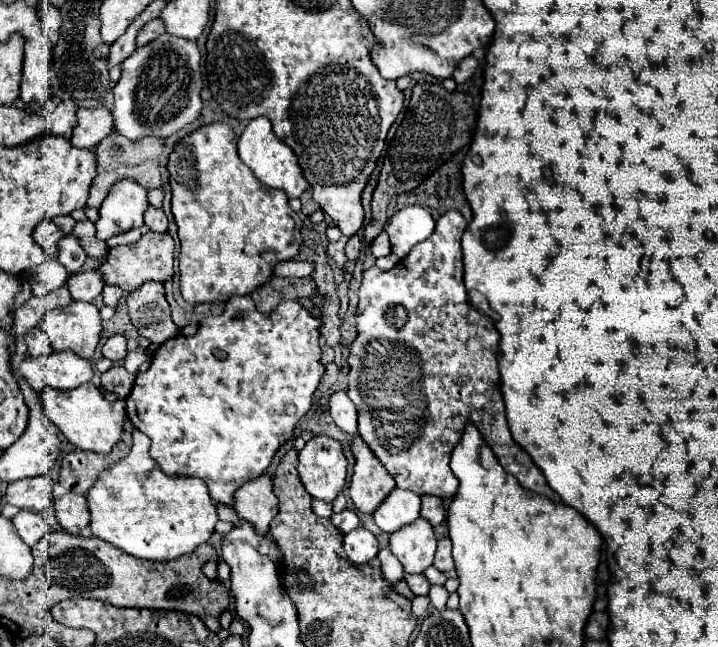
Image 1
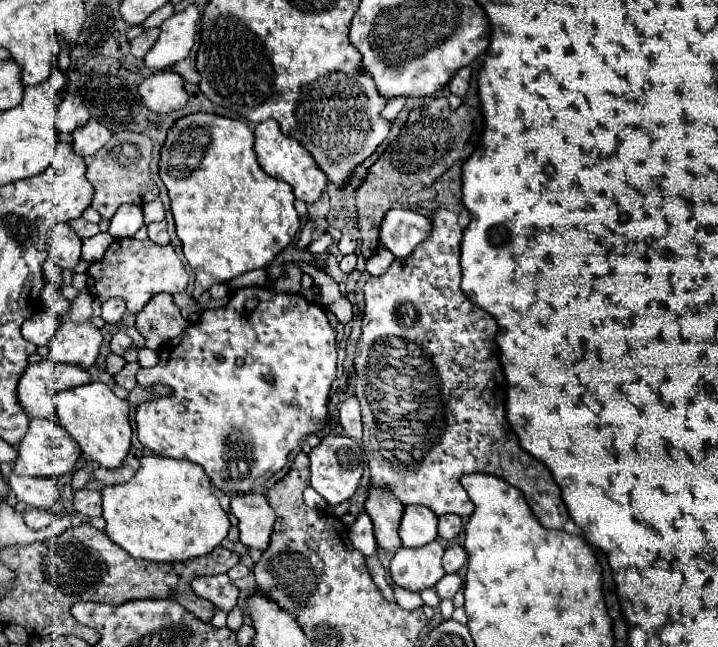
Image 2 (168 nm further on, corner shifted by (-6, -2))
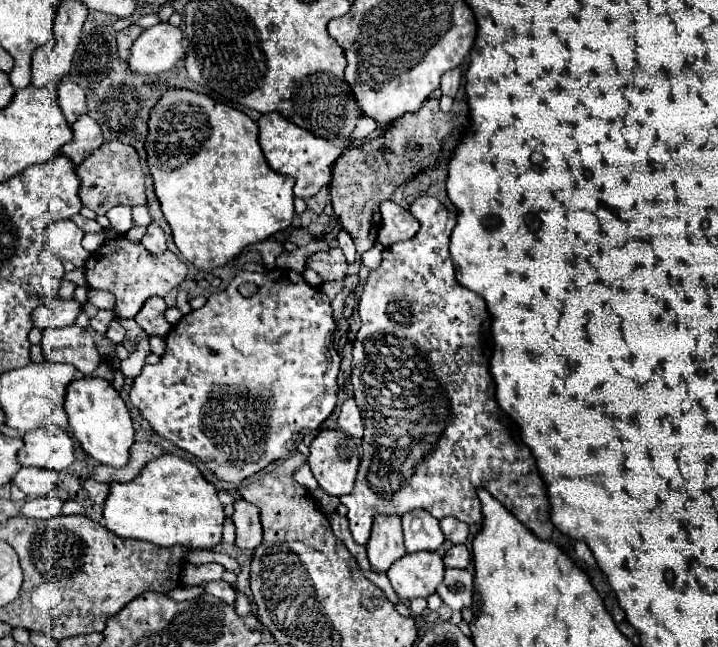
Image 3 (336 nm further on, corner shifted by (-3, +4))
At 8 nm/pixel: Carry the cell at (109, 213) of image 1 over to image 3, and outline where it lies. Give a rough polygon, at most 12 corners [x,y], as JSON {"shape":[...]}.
{"shape":[[117,205],[107,211],[111,229],[125,235],[133,227],[131,207]]}

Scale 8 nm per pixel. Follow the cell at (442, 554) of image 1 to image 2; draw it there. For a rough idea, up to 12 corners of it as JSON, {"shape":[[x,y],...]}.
{"shape":[[460,545],[444,553],[444,571],[458,573],[468,555]]}

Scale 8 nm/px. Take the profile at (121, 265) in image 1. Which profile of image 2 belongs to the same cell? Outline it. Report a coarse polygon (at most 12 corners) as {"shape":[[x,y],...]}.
{"shape":[[116,239],[88,271],[100,303],[138,313],[156,295],[186,291],[172,245]]}

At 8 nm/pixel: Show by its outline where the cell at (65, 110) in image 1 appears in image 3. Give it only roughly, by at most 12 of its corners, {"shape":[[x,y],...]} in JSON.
{"shape":[[71,81],[59,85],[59,105],[69,125],[87,113],[85,93]]}

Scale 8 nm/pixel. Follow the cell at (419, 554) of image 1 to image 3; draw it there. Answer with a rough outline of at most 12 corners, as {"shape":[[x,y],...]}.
{"shape":[[407,553],[387,577],[403,601],[443,581],[439,553]]}

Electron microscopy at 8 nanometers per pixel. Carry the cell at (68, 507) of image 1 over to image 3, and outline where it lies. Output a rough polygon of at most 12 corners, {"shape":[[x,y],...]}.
{"shape":[[93,479],[83,483],[87,497],[103,505],[109,485]]}

